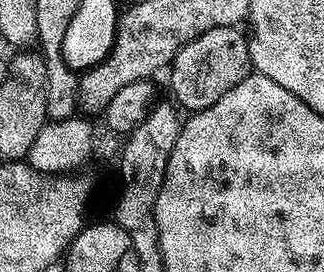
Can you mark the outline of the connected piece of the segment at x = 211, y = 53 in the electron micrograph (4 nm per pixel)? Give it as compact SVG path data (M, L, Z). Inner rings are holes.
M239 26L206 29L206 33L194 37L194 41L190 41L172 58L171 98L181 108L184 106L185 112L201 111L206 109L206 105L214 105L214 101L218 101L218 97L228 90L234 89L234 85L238 85L238 81L246 78L252 70L248 36Z

